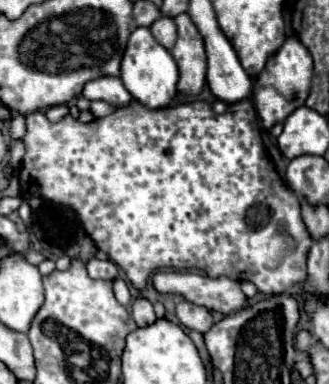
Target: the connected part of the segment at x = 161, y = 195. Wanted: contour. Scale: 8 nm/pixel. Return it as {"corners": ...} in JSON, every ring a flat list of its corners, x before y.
{"corners":[[248,99,240,101,222,115,216,115,206,101,194,101,194,103,186,103,186,105,178,105,178,107,160,109,160,111,150,111,150,109,142,107,138,101,132,101,128,107,116,109,114,113,110,113,102,119,94,119,90,123,82,123,82,121,74,119,72,115,66,115,58,123,50,123,42,111,36,111,36,113,26,115,26,125,28,125,28,131,22,137,22,141,26,145,26,153,22,157,22,167,20,167,20,175,18,175,22,195,32,195,32,191,36,191,42,199,72,209,78,215,84,231,96,243,96,247,104,249,110,255,110,259,126,271,128,279,132,281,132,285,136,289,142,289,146,279,150,277,150,273,160,267,198,269,202,273,212,271,212,277,230,277,234,281,250,281,264,295,284,293,292,285,302,283,306,279,306,249,310,247,312,239,308,237,304,223,300,219,298,197,286,189,286,185,280,181,278,173,274,171,274,167,268,159,252,101,248,101]]}

